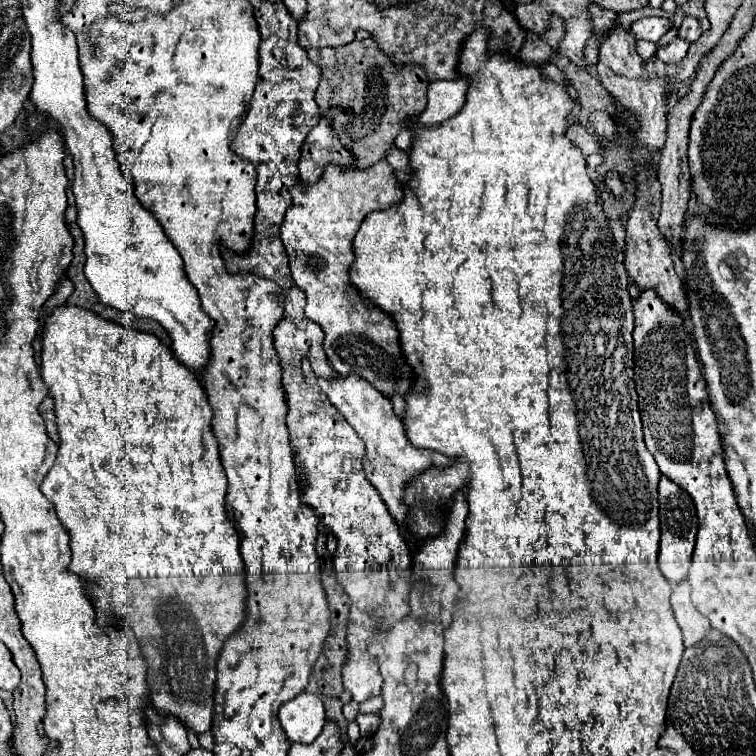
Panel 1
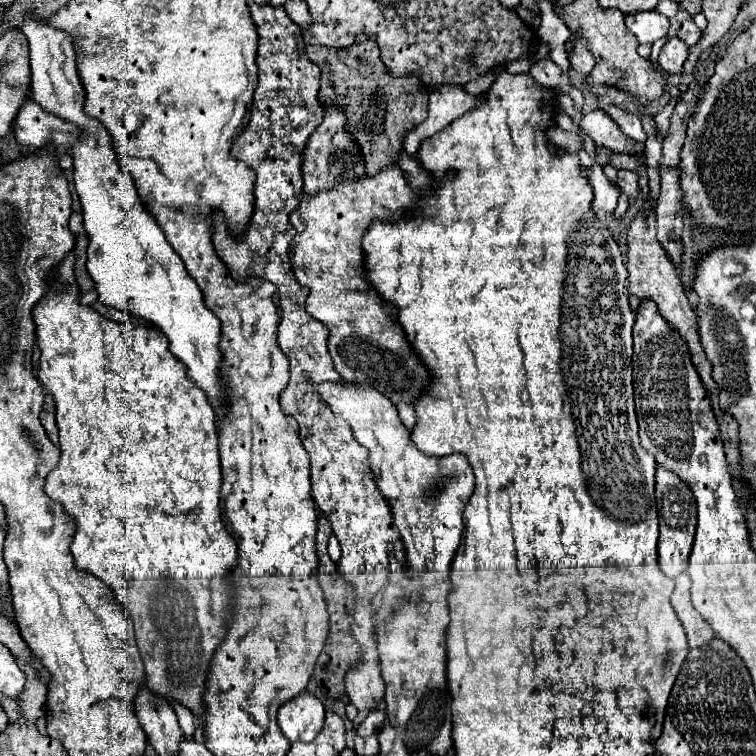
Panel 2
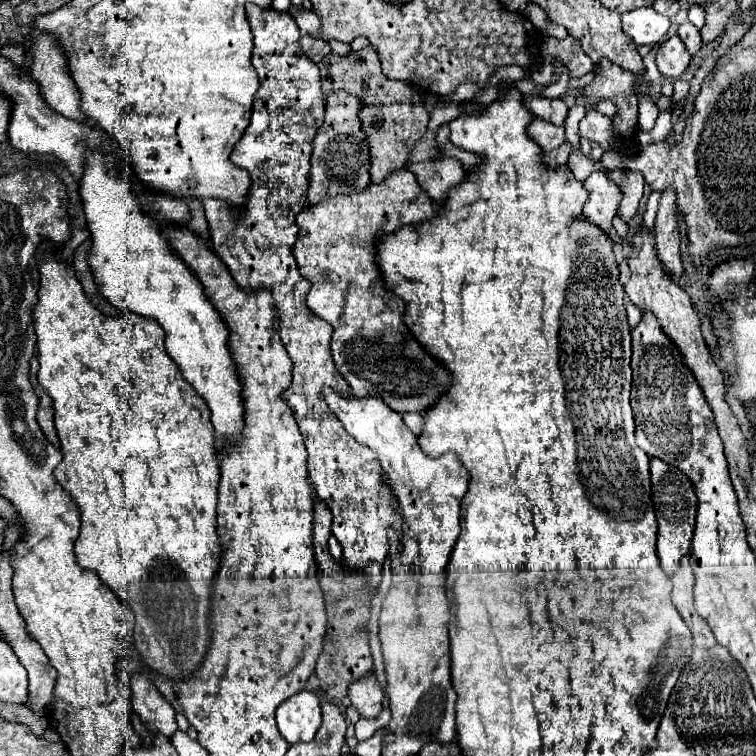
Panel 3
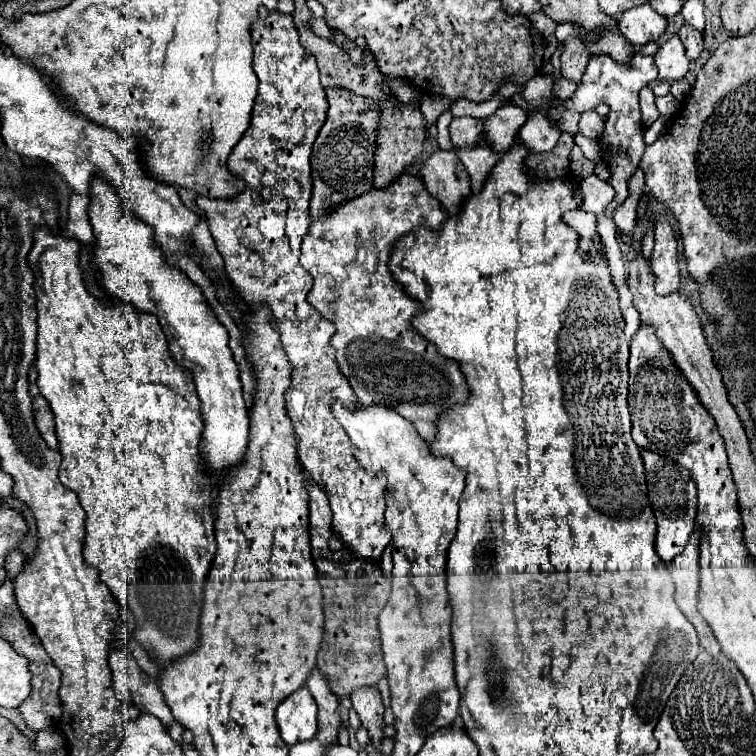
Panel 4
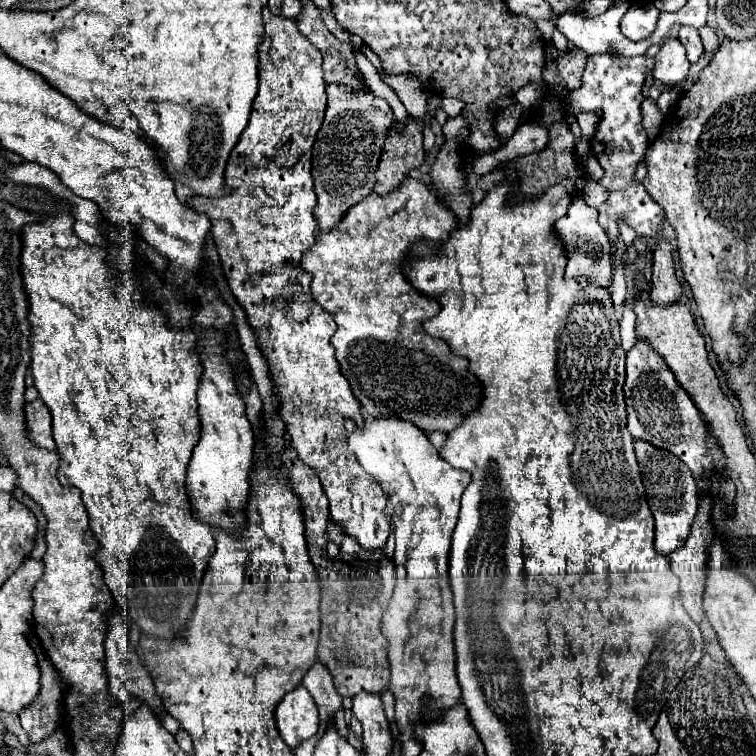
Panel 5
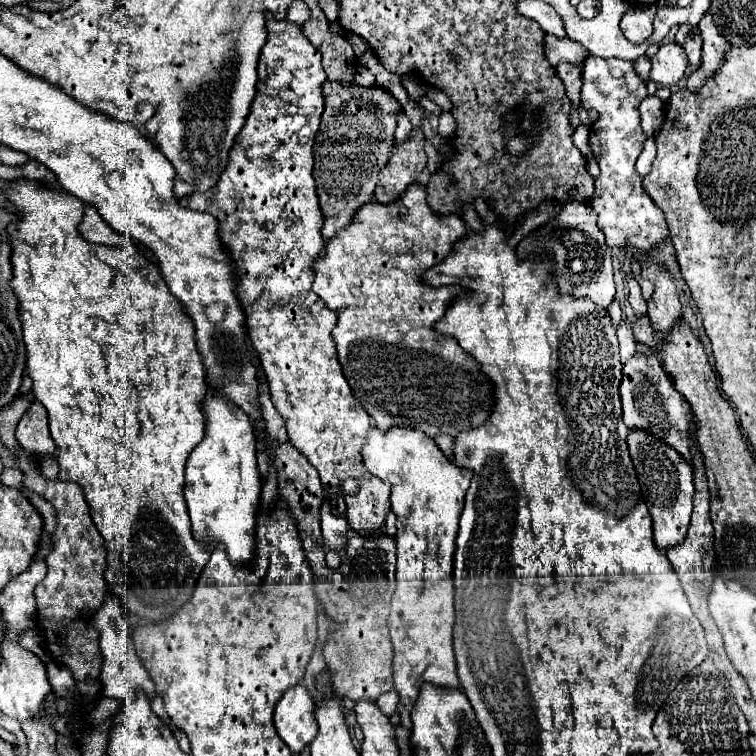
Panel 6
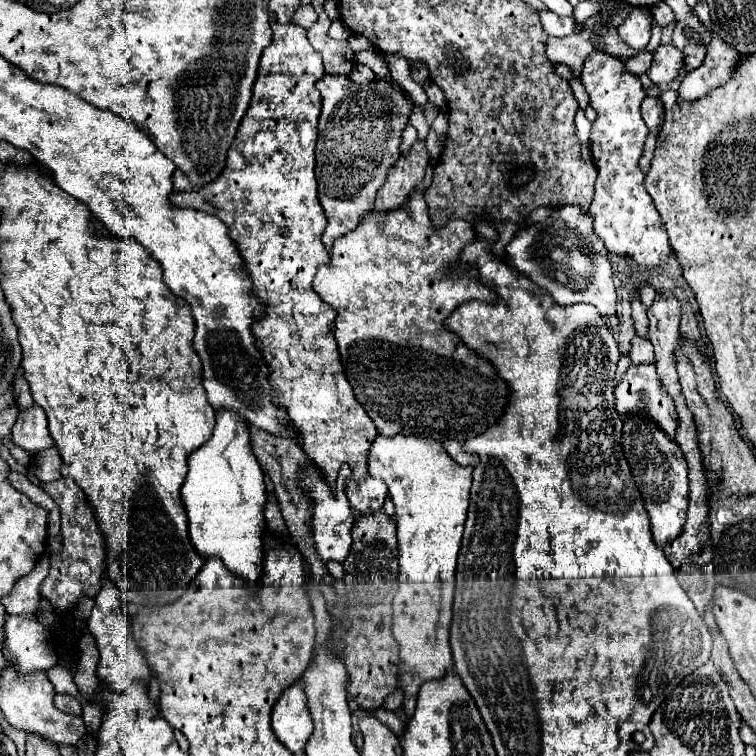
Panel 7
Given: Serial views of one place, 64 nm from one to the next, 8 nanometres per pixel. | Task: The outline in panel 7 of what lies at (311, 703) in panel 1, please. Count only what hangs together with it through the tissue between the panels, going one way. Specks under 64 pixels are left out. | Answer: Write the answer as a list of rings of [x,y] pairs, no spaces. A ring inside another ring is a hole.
[[[292,684],[282,692],[272,710],[272,728],[278,740],[294,754],[304,752],[314,728],[306,702],[304,688],[300,688],[300,684]]]

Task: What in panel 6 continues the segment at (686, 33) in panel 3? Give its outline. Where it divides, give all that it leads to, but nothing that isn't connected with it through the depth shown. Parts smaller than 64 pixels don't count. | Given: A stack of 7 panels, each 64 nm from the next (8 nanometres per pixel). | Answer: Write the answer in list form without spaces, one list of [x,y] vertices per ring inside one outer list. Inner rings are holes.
[[[682,24],[678,28],[676,34],[676,42],[686,50],[688,60],[692,66],[700,64],[700,54],[702,54],[702,38],[700,38],[700,30],[690,26],[690,24]]]

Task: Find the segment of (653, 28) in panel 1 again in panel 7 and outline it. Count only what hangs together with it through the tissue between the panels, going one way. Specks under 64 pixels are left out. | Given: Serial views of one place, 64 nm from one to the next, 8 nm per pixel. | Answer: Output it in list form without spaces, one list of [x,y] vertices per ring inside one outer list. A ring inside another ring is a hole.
[[[634,8],[630,16],[626,16],[618,28],[622,40],[636,52],[646,50],[646,44],[650,42],[650,30],[652,30],[652,10],[650,8]]]

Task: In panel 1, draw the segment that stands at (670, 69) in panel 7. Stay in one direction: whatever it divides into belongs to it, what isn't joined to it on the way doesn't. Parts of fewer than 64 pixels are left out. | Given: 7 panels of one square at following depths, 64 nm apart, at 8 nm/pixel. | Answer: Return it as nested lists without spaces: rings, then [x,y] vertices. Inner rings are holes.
[[[674,38],[668,46],[660,46],[658,52],[656,52],[656,56],[658,56],[662,62],[666,62],[666,64],[678,64],[678,62],[686,56],[688,46],[690,46],[690,44],[688,44],[686,40]]]

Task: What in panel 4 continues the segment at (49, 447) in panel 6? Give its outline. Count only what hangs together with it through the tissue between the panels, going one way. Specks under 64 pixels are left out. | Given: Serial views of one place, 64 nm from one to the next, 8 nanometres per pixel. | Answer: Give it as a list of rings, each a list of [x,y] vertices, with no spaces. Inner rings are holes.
[[[38,394],[34,398],[34,420],[36,420],[36,426],[42,434],[42,438],[46,440],[46,444],[50,448],[58,448],[58,440],[54,434],[54,414],[50,410],[48,400],[42,394]]]

